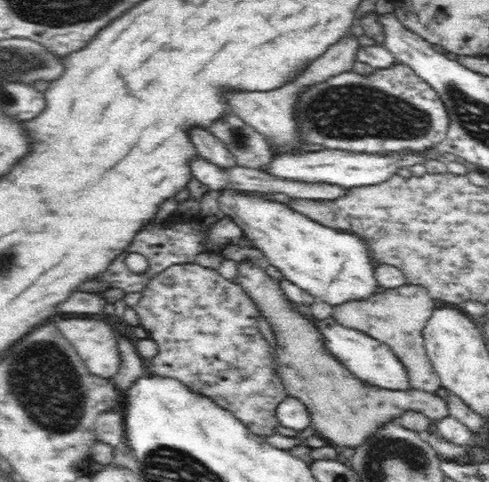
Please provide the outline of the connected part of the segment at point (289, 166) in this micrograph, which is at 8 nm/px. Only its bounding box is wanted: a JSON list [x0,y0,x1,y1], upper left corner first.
[261,150,434,188]

